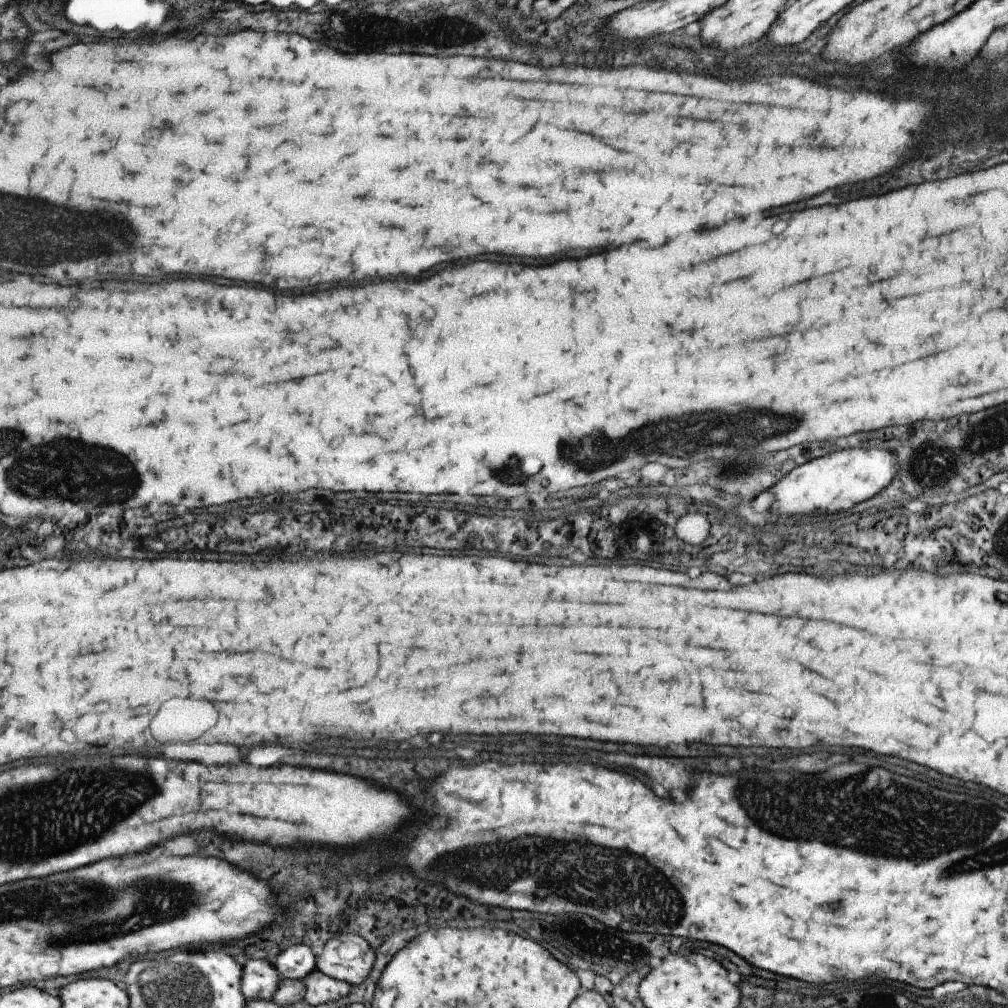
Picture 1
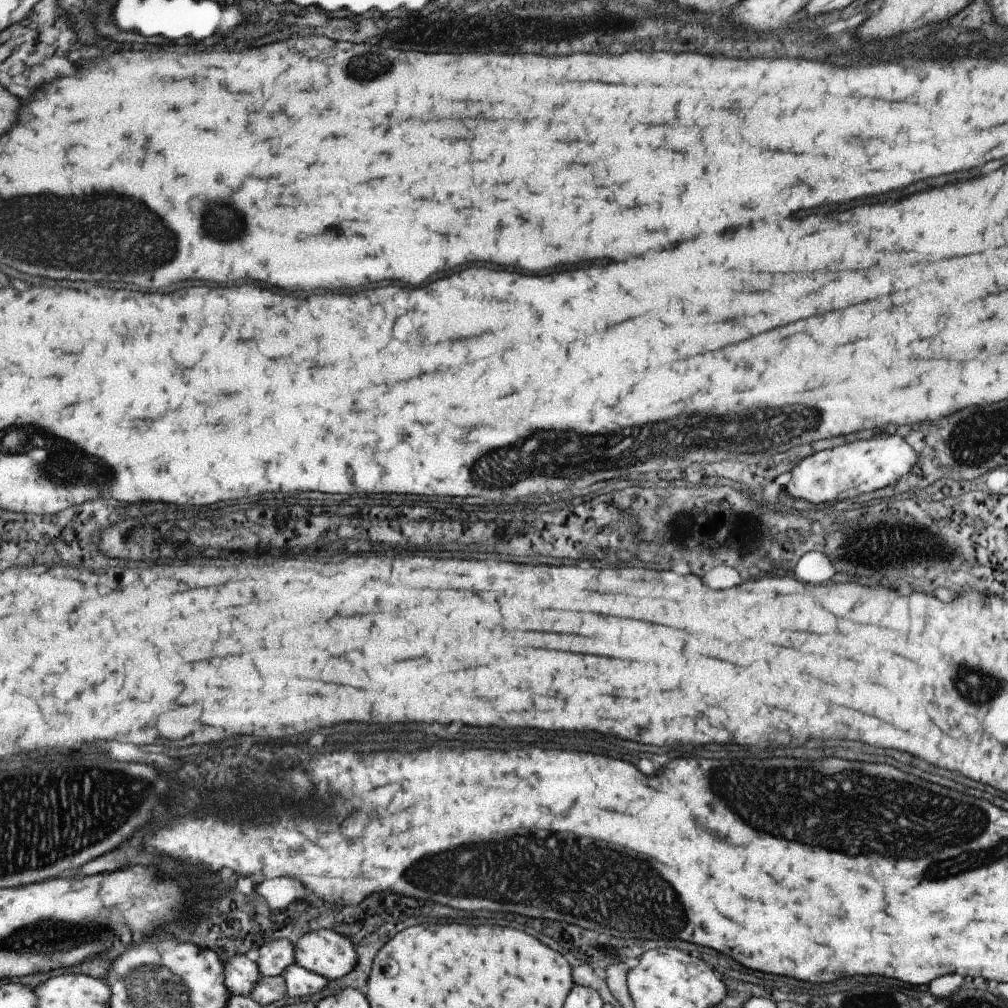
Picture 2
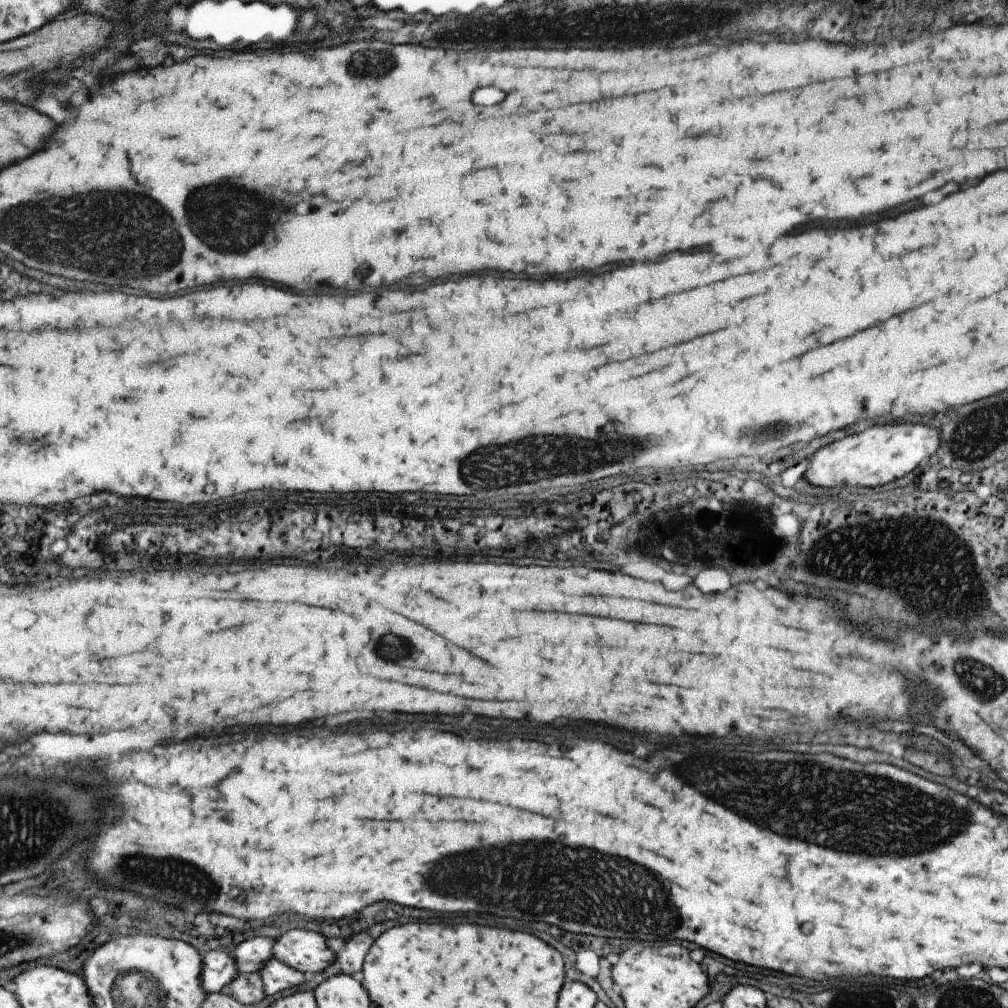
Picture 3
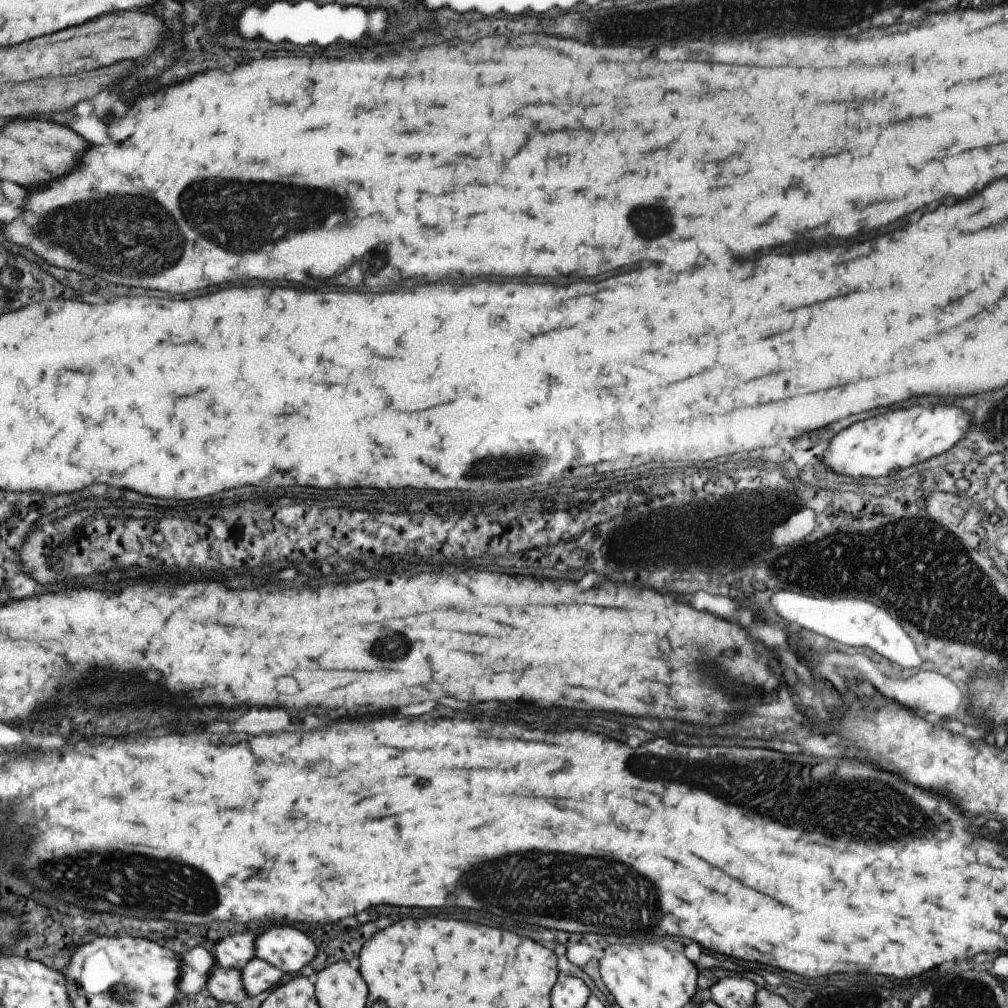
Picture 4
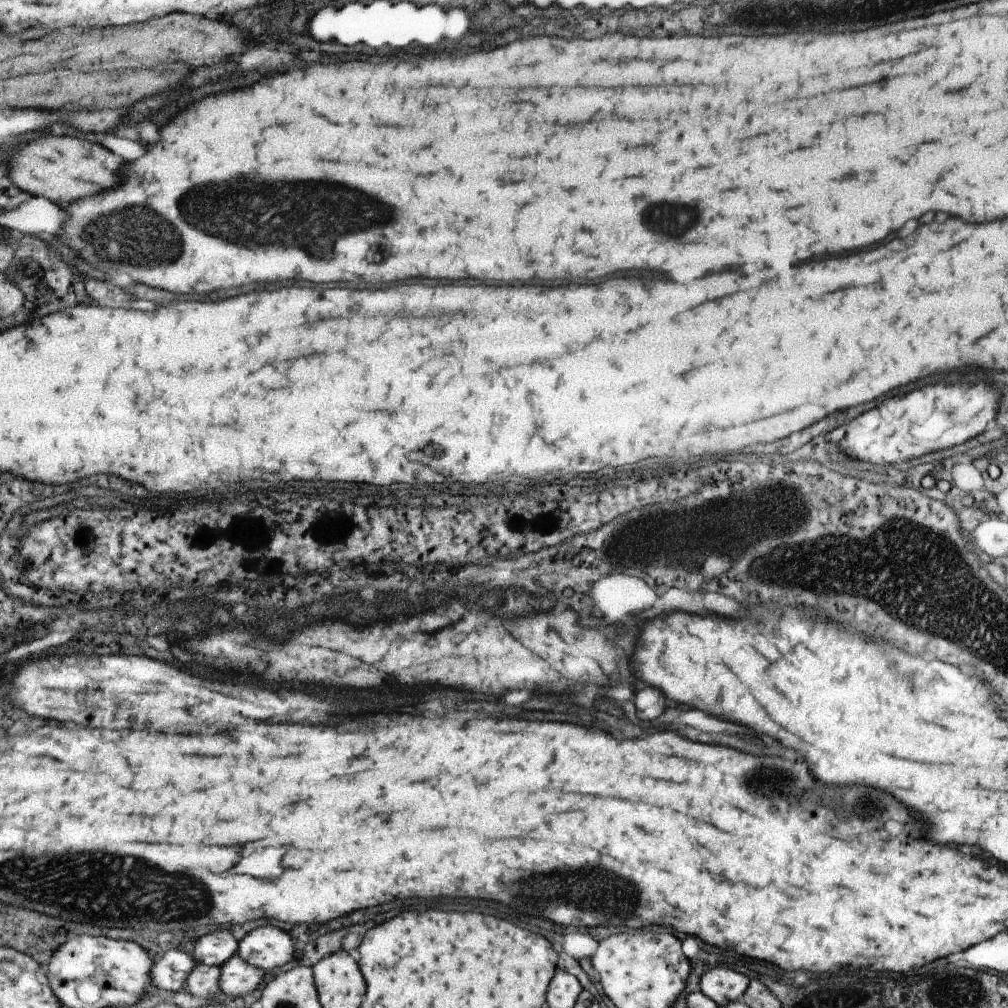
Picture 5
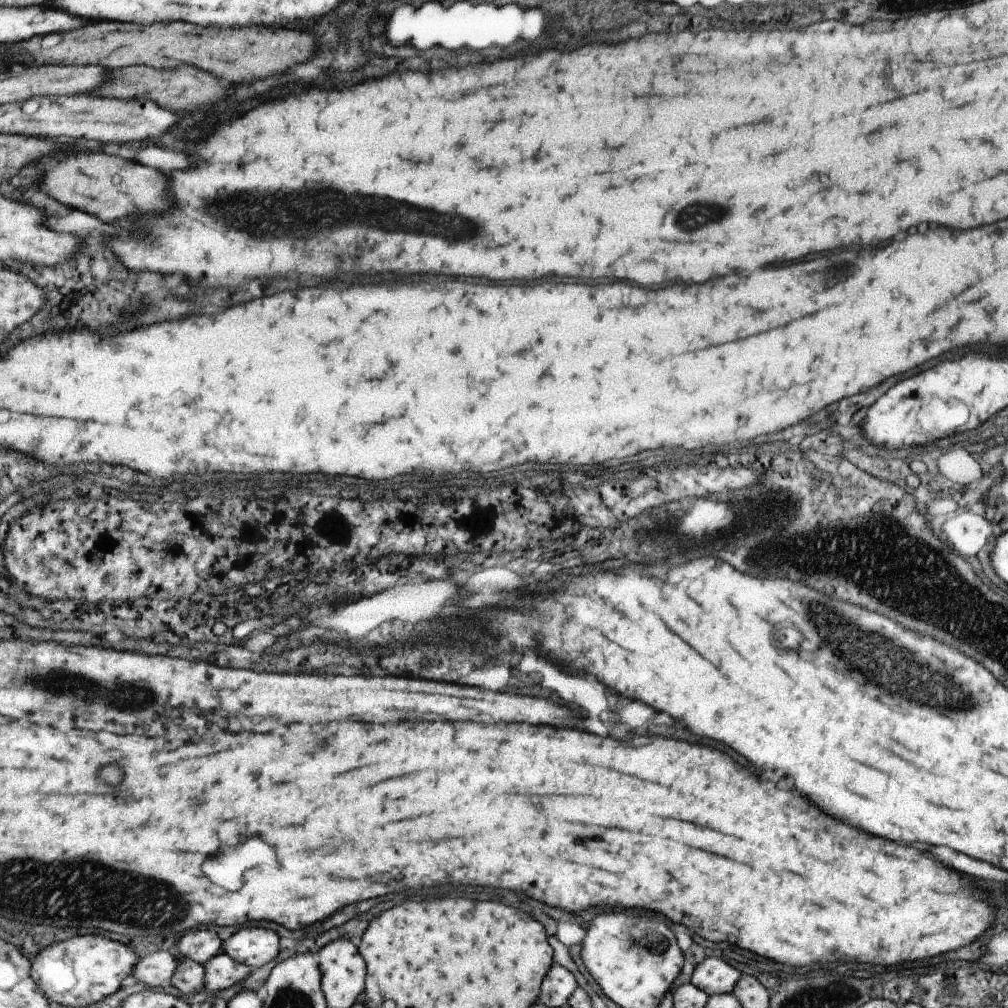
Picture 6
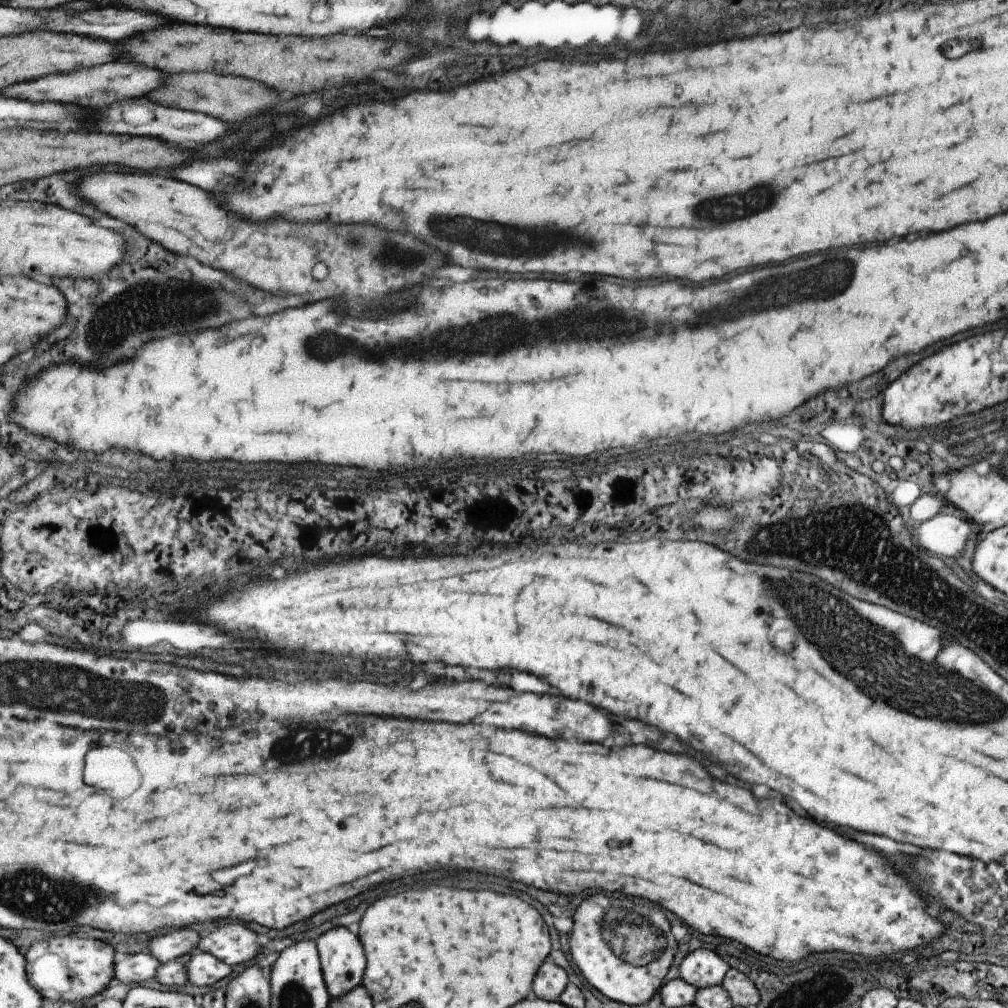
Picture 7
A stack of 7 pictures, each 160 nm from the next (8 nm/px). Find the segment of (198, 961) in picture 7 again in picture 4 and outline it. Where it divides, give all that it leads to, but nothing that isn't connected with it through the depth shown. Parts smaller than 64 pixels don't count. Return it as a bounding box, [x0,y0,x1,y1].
[241,957,283,996]

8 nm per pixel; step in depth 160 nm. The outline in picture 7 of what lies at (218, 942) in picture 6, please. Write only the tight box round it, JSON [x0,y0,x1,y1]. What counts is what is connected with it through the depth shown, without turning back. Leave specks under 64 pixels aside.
[149,928,202,962]

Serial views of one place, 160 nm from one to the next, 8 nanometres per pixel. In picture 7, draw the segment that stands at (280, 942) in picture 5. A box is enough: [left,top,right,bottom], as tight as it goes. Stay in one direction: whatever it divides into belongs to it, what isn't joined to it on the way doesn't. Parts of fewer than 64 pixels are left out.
[199,924,258,966]

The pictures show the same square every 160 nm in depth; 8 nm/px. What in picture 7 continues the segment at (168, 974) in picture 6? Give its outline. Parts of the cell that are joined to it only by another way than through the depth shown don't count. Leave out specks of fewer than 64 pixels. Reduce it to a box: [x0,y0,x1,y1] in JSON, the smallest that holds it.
[115,950,162,982]

